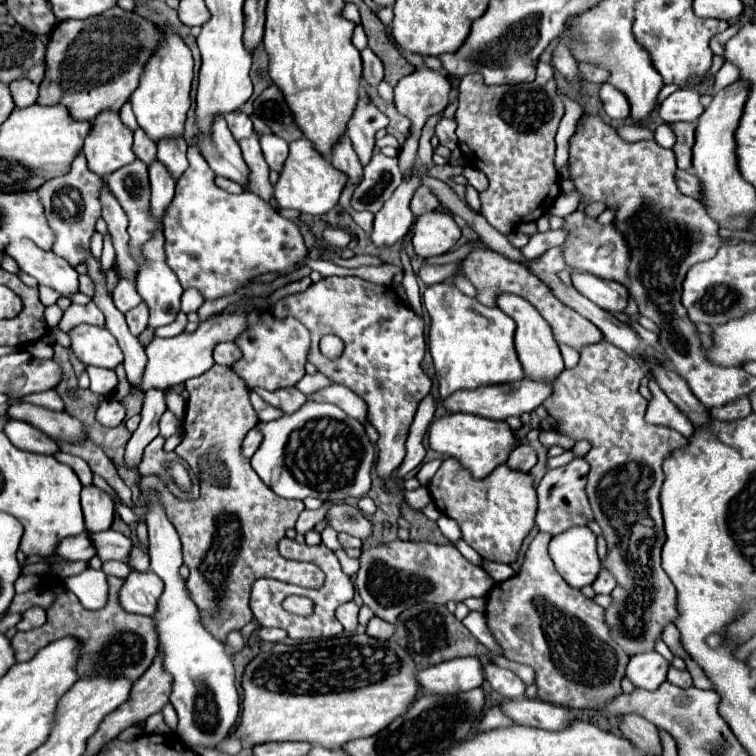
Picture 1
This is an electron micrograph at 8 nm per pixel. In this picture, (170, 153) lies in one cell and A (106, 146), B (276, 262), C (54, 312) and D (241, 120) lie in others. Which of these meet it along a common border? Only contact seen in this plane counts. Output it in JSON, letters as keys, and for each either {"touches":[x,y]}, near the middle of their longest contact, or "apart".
{"A":"apart","B":{"touches":[187,164]},"C":"apart","D":"apart"}

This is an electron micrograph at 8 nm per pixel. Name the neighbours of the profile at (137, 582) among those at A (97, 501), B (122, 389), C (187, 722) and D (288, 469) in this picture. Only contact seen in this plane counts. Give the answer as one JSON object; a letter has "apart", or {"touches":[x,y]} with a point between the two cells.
{"A":"apart","B":"apart","C":{"touches":[161,593]},"D":"apart"}

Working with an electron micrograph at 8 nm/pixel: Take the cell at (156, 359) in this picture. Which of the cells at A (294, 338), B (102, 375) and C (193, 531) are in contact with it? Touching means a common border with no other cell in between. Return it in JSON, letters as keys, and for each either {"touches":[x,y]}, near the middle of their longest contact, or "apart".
{"A":{"touches":[246,326]},"B":"apart","C":{"touches":[199,375]}}

